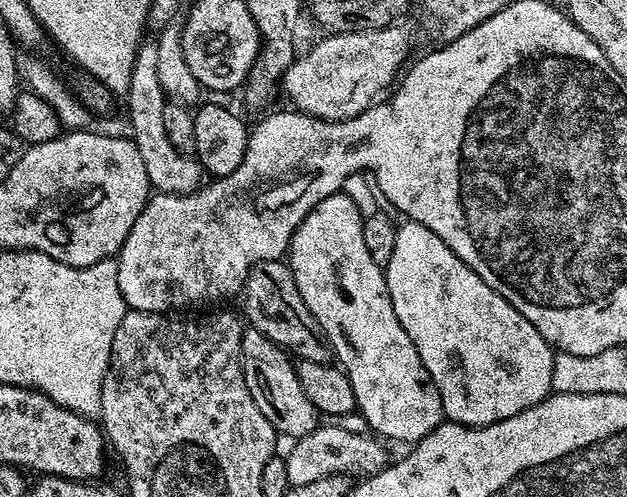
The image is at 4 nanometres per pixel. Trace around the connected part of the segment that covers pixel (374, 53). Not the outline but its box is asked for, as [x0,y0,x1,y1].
[282,26,412,122]

